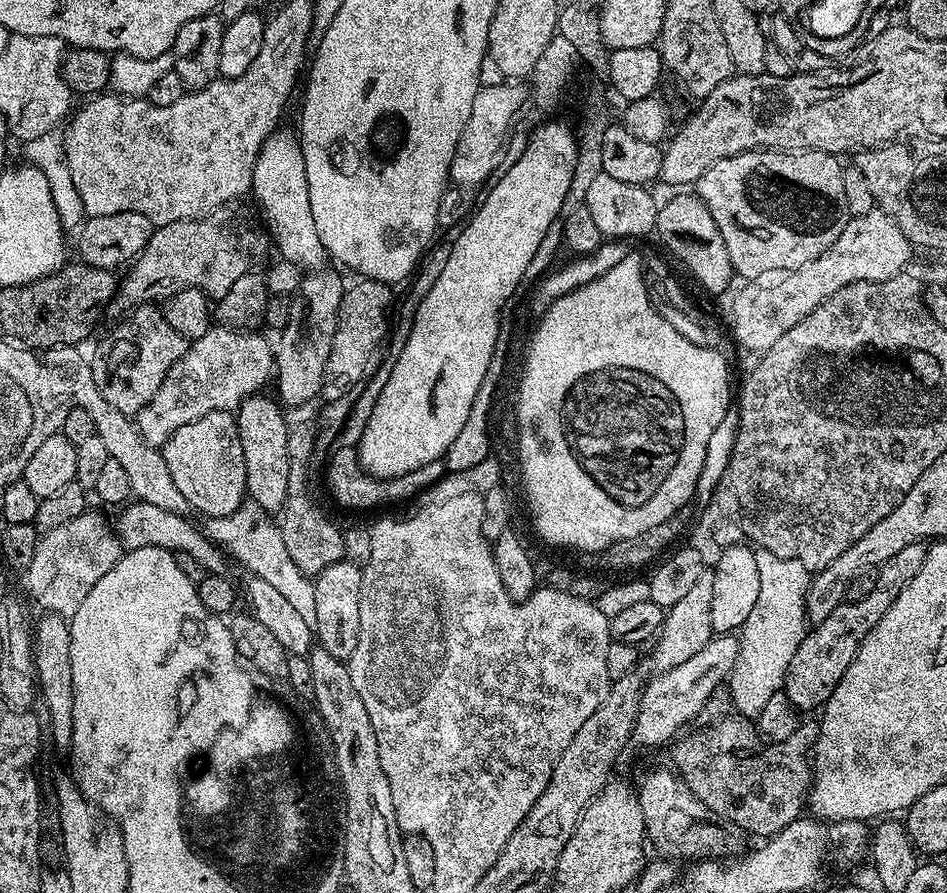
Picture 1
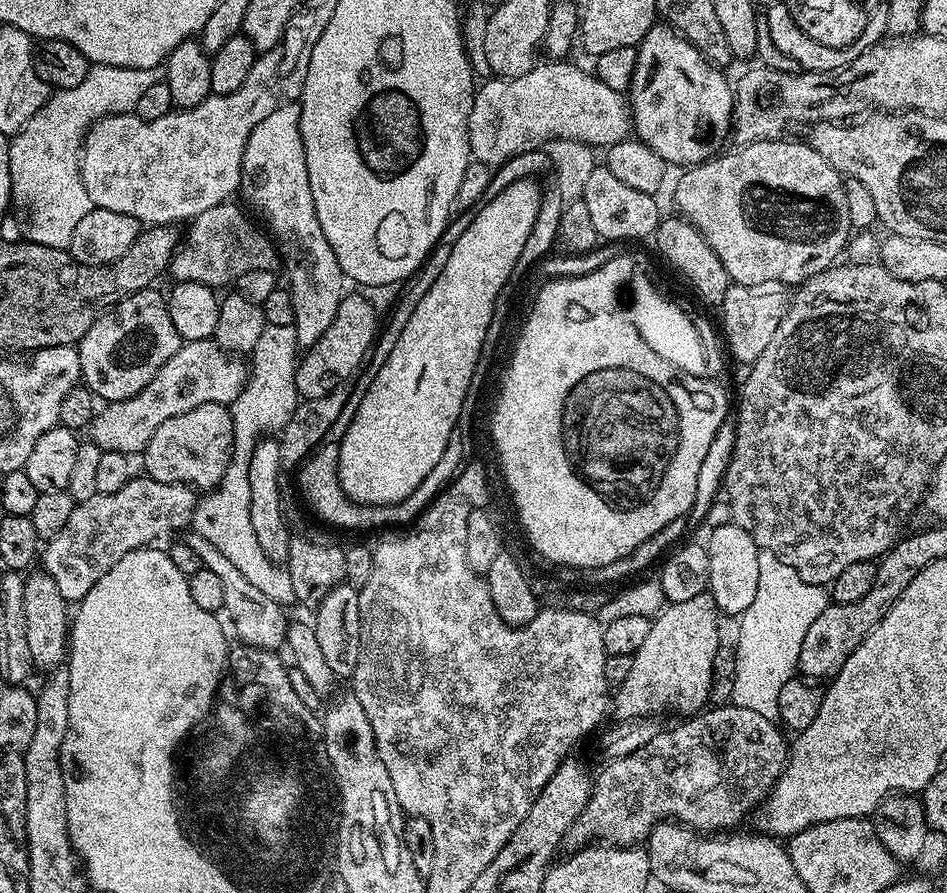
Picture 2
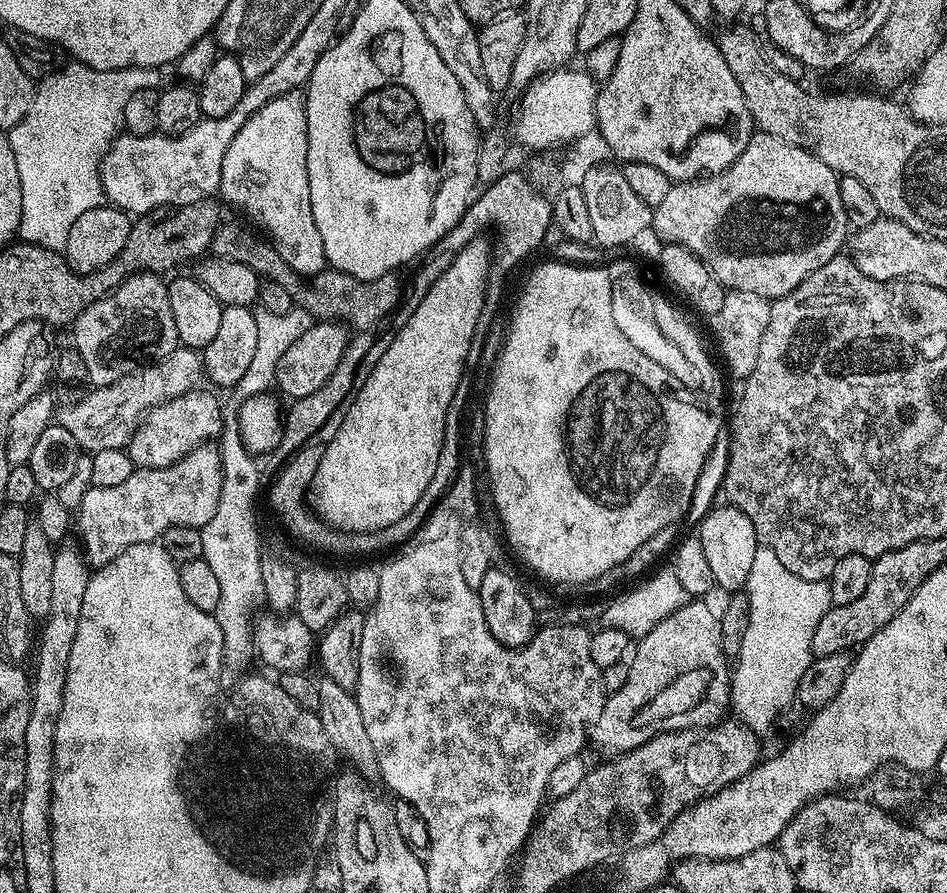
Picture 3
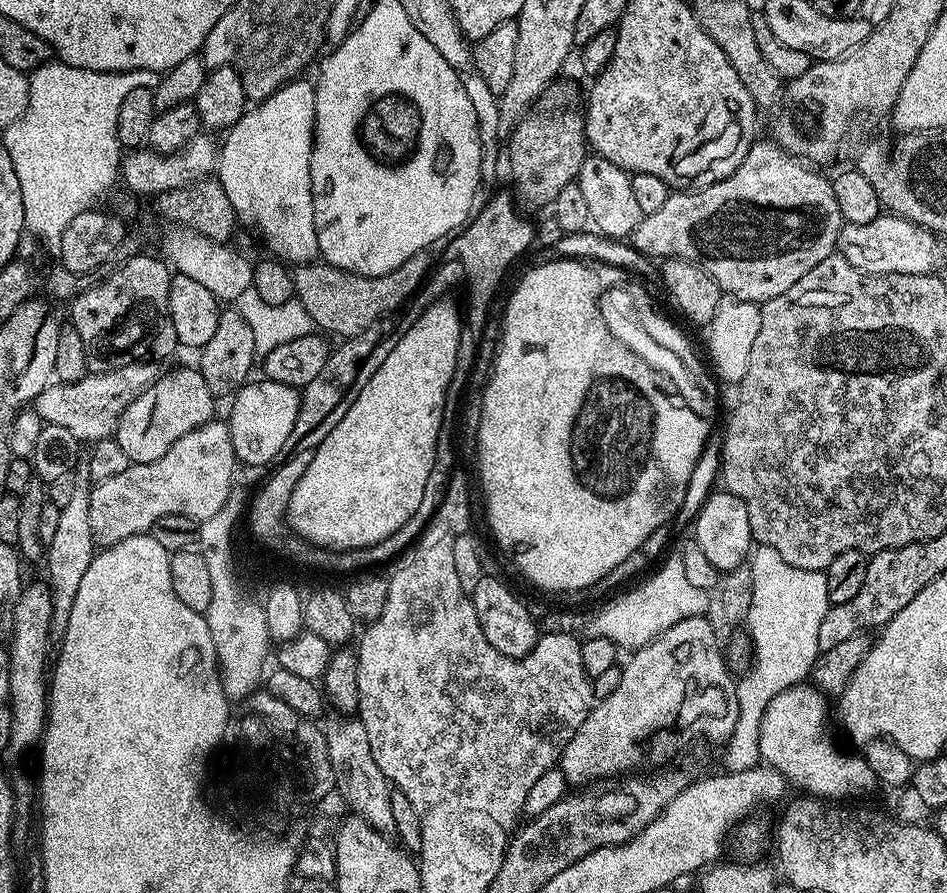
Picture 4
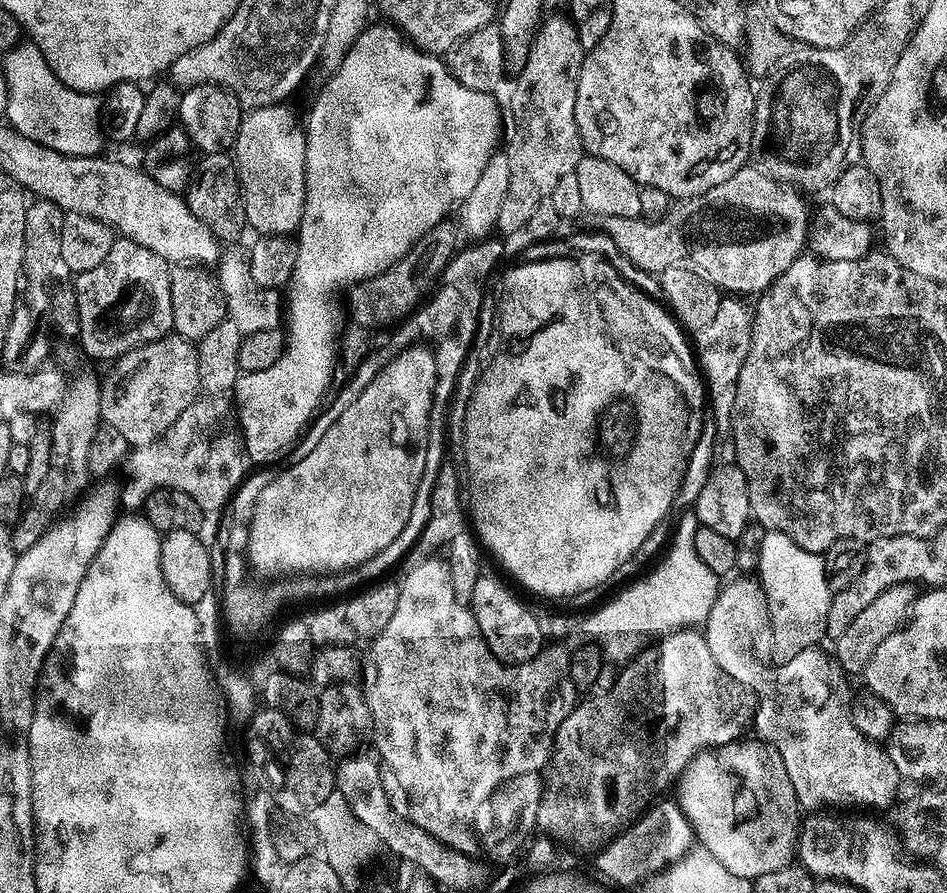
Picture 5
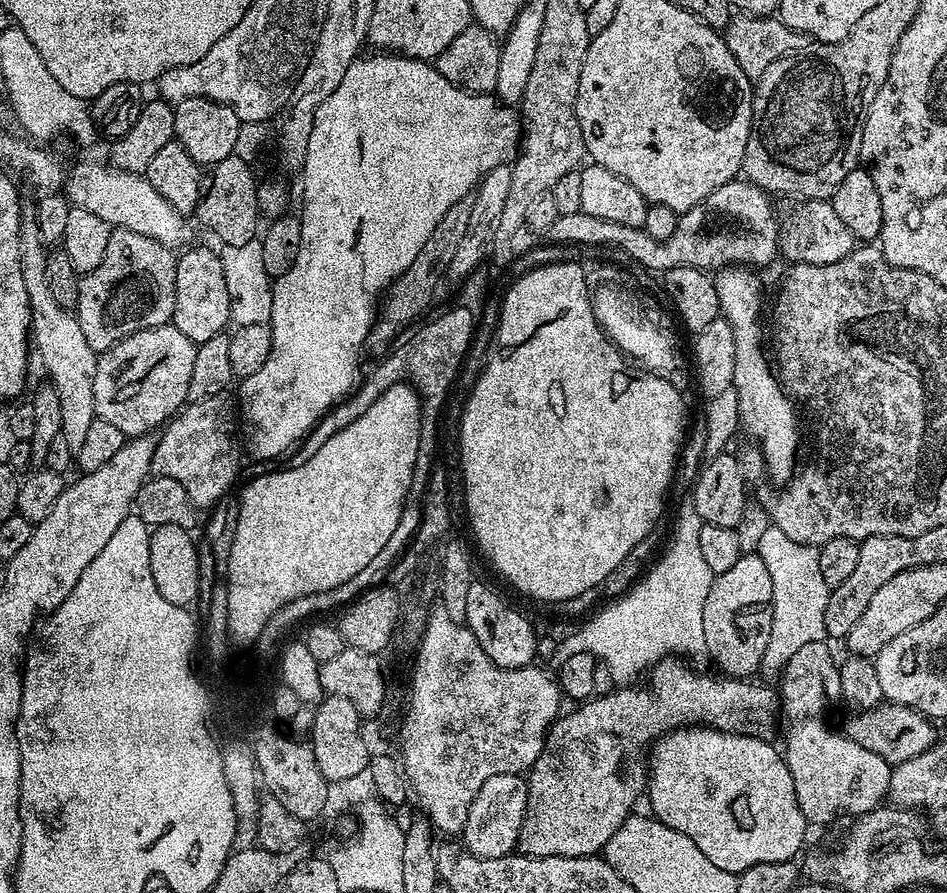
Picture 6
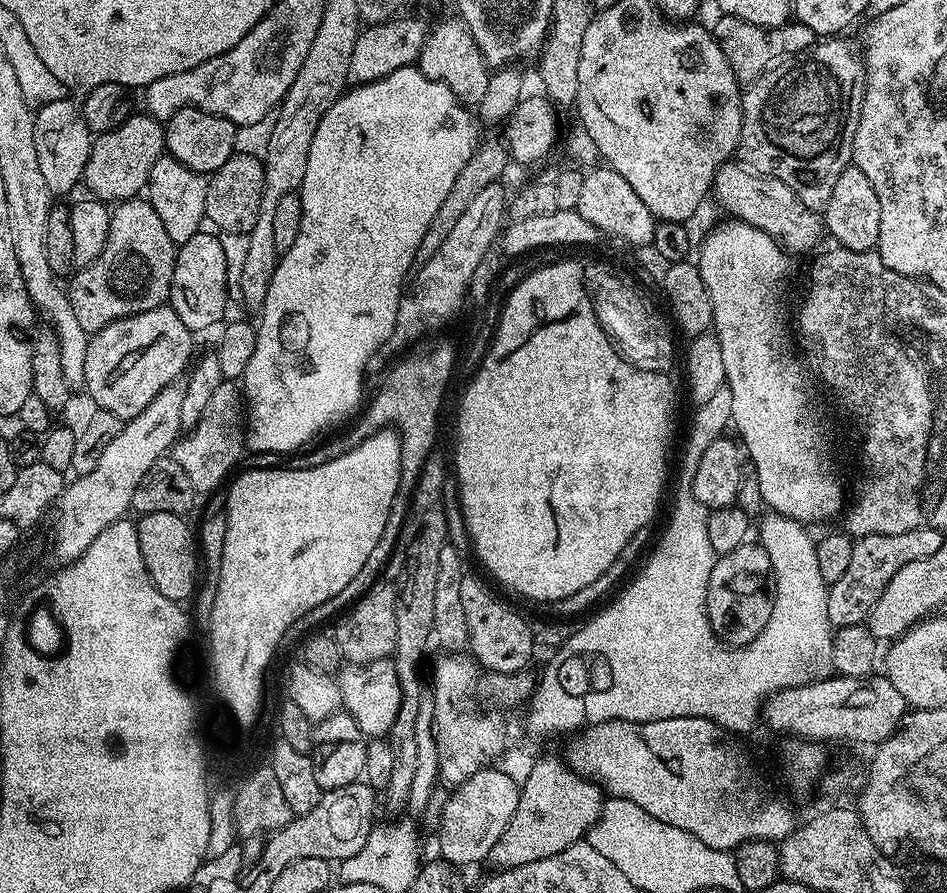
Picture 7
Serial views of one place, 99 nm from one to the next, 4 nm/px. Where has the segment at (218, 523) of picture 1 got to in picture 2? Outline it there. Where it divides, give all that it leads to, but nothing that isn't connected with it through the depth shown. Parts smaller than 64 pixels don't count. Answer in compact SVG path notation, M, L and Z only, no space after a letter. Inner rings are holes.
M265 324L262 335L258 338L258 346L250 353L250 375L238 398L230 405L234 422L234 442L232 443L232 461L226 466L226 474L222 474L222 482L217 488L205 491L196 501L196 509L192 515L191 531L195 535L206 538L226 556L238 570L242 570L242 578L254 582L254 586L265 590L284 588L286 576L279 563L271 560L262 550L258 542L258 534L254 534L254 526L250 523L250 458L256 449L256 443L262 434L276 434L279 428L288 428L290 418L294 414L298 397L296 394L296 365L298 363L298 345L296 329L293 326L270 326Z

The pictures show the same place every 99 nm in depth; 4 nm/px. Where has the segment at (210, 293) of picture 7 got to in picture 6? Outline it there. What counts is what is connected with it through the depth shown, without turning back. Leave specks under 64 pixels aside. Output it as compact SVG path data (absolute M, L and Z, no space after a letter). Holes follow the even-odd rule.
M185 247L176 262L176 301L171 323L199 346L221 335L224 327L229 327L232 315L230 290L226 290L226 270L222 270L220 252L212 248L192 247Z

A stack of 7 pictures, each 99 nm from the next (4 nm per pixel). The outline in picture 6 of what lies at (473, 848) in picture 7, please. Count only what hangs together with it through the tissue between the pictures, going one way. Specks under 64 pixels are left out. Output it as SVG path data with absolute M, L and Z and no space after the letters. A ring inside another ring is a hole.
M498 774L497 777L487 779L468 808L468 817L462 831L463 847L467 852L483 860L513 855L520 843L527 797L528 781L523 775Z

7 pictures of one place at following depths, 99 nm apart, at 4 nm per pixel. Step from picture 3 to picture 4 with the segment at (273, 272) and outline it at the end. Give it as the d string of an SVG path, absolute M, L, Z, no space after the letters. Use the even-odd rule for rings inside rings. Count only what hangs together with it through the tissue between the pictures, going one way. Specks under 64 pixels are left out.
M424 252L412 255L402 266L380 276L343 272L341 268L323 262L301 264L291 269L296 287L295 299L308 311L313 325L321 333L333 332L336 338L360 336L367 329L375 327L382 316L386 318L399 311L408 302L406 300L421 289L432 270L427 256Z

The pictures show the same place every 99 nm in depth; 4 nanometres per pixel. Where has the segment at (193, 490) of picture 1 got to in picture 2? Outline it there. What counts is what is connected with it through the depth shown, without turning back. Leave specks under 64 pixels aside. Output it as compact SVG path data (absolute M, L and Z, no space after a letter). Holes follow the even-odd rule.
M203 404L186 414L166 418L154 438L142 450L143 471L152 480L167 484L186 484L197 490L211 490L222 482L226 466L232 461L234 422L227 404Z

